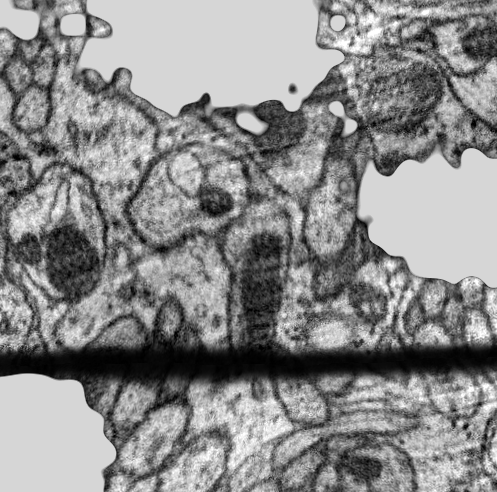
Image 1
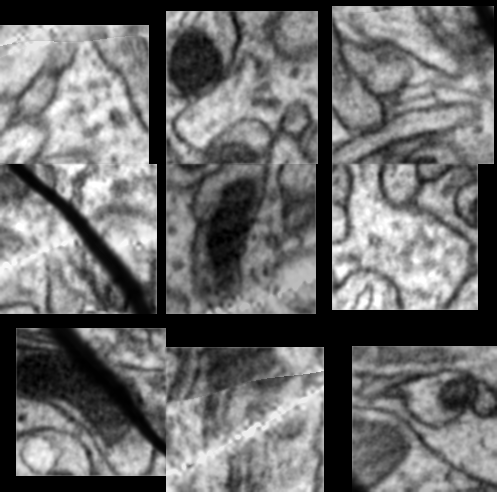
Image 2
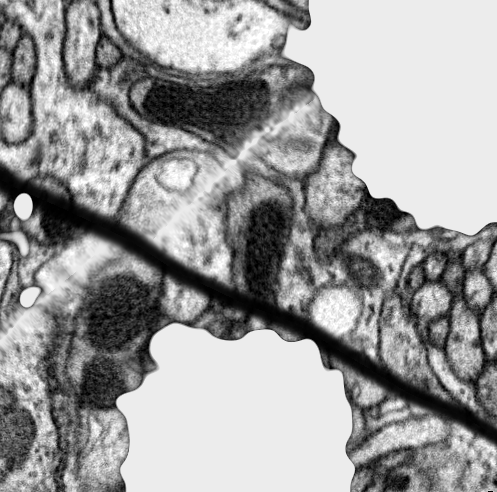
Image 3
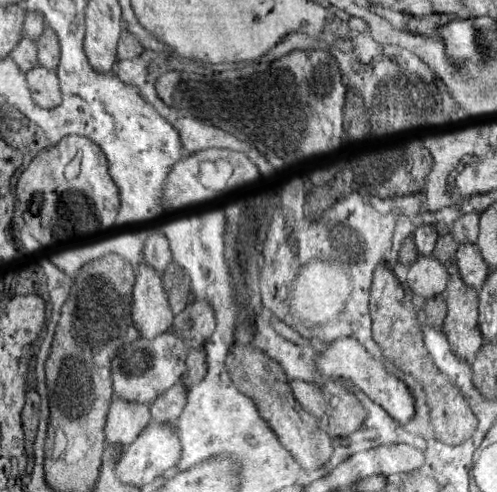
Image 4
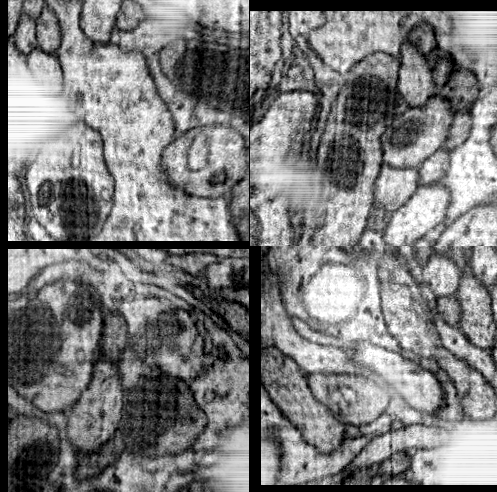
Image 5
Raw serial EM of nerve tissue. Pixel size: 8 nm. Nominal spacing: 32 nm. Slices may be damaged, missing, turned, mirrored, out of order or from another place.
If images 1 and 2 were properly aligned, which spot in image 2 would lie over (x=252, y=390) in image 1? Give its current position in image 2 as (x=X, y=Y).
(x=111, y=120)

